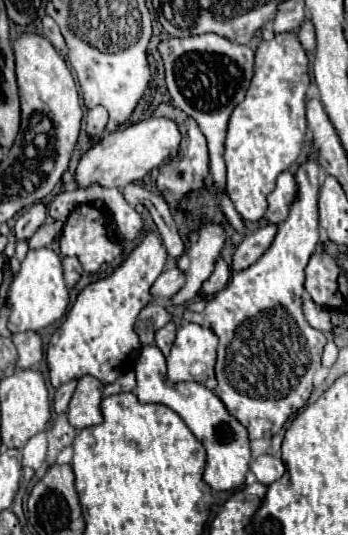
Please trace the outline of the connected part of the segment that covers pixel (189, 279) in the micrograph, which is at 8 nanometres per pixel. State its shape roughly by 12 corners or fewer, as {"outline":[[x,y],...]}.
{"outline":[[204,224],[190,232],[178,260],[184,286],[170,304],[194,300],[224,246],[224,230]]}

